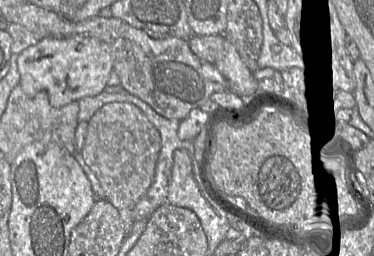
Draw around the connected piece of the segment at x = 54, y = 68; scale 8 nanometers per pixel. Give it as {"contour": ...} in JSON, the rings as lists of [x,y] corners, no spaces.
{"contour":[[[47,37],[18,55],[19,85],[29,97],[45,91],[50,105],[60,108],[103,92],[113,71],[113,62],[114,55],[111,48],[98,39]]]}

